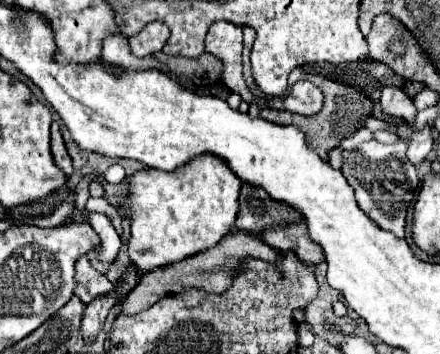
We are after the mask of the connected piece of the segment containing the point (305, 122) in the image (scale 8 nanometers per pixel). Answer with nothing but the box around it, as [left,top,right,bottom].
[250,81,372,161]

